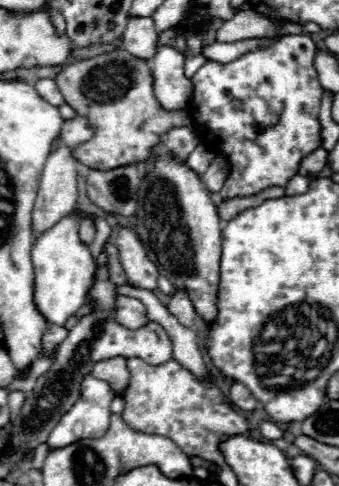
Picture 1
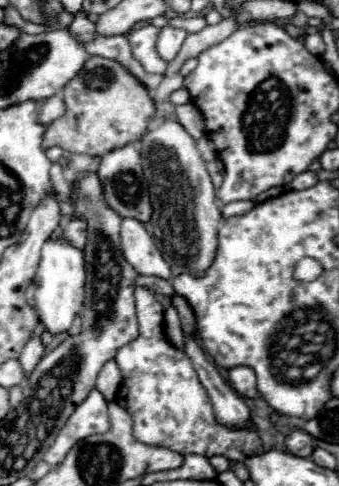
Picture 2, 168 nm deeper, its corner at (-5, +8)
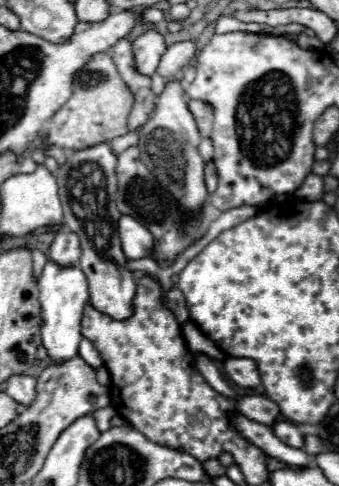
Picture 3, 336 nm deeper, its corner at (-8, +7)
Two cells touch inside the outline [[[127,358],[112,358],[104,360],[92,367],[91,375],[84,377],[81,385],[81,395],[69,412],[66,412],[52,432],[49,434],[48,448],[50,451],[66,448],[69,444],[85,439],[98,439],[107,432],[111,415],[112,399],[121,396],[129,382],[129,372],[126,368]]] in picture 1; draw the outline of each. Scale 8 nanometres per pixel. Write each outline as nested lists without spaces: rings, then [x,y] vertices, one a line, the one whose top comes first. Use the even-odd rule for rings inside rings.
[[[112,358],[104,360],[92,367],[91,375],[97,380],[104,380],[109,384],[113,395],[121,396],[129,382],[129,372],[126,368],[127,358]]]
[[[88,375],[84,377],[81,385],[81,395],[76,404],[69,412],[66,412],[52,432],[49,434],[48,448],[50,451],[58,450],[59,448],[66,448],[69,444],[76,443],[76,441],[85,439],[98,439],[104,436],[107,432],[111,415],[113,412],[110,410],[112,399],[115,398],[109,384],[104,380],[97,380],[96,377]]]

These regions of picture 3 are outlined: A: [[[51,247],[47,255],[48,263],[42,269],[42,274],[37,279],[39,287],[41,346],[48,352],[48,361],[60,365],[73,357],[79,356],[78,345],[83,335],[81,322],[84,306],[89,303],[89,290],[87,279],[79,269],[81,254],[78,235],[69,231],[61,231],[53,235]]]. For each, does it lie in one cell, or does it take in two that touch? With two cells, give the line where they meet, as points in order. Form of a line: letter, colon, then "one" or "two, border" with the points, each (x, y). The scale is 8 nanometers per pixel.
A: two, border (49, 260), (62, 267), (78, 266)

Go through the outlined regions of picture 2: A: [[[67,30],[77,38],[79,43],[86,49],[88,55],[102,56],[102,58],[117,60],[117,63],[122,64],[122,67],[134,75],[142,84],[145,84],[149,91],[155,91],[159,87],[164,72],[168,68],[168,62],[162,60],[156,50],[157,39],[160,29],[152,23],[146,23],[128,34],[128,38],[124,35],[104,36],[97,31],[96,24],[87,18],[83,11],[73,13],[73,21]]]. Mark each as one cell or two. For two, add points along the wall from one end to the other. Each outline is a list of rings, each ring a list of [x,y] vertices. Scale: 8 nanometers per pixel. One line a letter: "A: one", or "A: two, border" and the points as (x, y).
A: two, border (128, 38), (127, 41), (132, 55), (139, 63), (149, 73), (162, 75)

